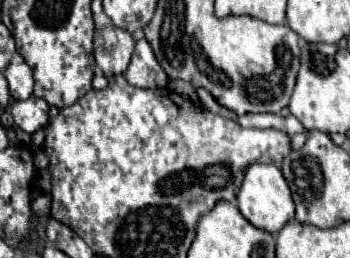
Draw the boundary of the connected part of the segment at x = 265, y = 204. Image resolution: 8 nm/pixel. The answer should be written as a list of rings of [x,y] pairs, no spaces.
[[[252,163],[246,169],[242,187],[238,191],[238,209],[254,227],[276,235],[294,217],[294,201],[280,167],[274,163]]]

